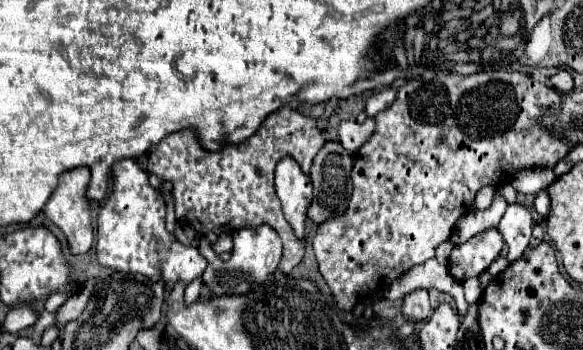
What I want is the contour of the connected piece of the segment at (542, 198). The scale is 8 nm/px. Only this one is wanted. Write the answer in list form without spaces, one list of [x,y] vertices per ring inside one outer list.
[[[543,188],[541,192],[537,192],[537,194],[535,194],[533,208],[535,208],[535,210],[537,210],[537,214],[541,214],[543,218],[549,214],[549,194],[547,194],[547,188]]]

